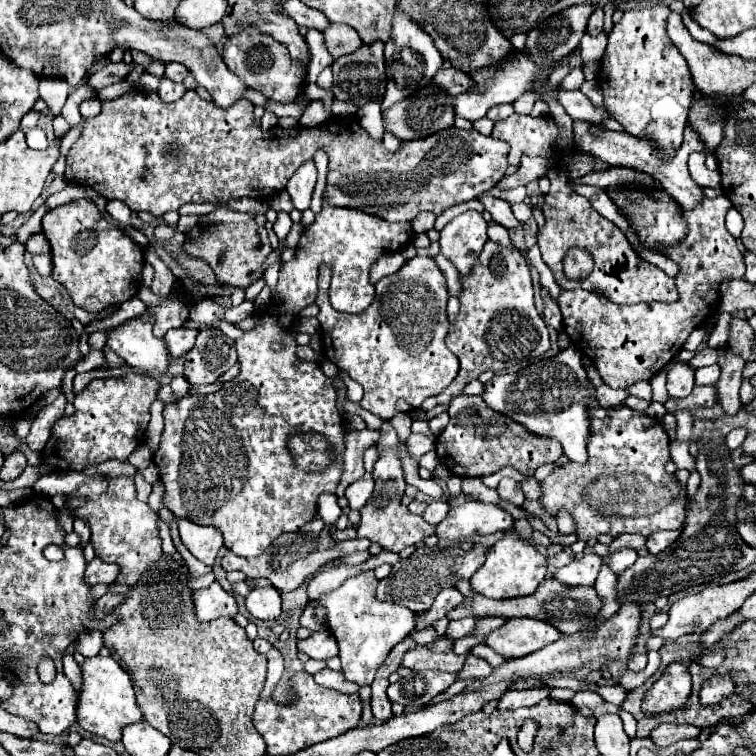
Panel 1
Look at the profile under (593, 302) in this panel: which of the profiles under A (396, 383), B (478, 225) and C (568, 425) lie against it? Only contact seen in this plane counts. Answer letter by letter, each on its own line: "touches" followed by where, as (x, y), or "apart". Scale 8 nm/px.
A: apart
B: apart
C: touches (578, 349)

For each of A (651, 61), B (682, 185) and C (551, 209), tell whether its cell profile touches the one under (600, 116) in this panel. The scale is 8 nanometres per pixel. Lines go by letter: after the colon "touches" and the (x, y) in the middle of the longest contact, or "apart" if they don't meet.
A: touches (608, 111)
B: touches (588, 122)
C: apart

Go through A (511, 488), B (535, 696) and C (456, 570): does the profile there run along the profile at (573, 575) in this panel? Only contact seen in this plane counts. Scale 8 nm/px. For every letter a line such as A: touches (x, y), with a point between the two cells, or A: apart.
A: apart
B: apart
C: apart

